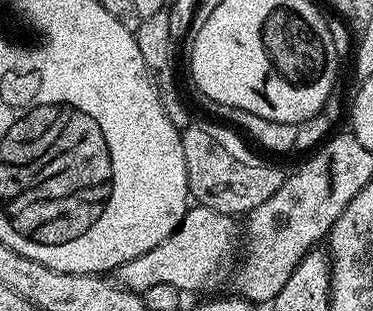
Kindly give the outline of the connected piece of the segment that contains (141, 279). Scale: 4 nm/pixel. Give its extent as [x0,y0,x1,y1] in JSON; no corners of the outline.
[114,206,236,294]

